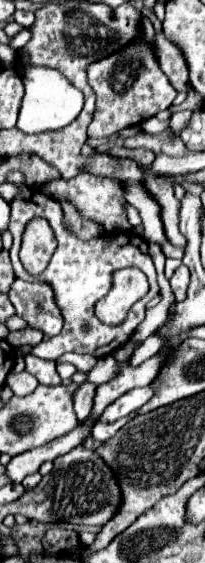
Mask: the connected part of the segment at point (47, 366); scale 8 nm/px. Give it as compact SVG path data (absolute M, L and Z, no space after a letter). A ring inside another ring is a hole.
M27 354L25 356L25 370L29 374L33 374L39 380L39 384L57 386L57 384L62 383L57 370L55 370L55 362L53 360L43 360L43 358L37 358L33 354Z

